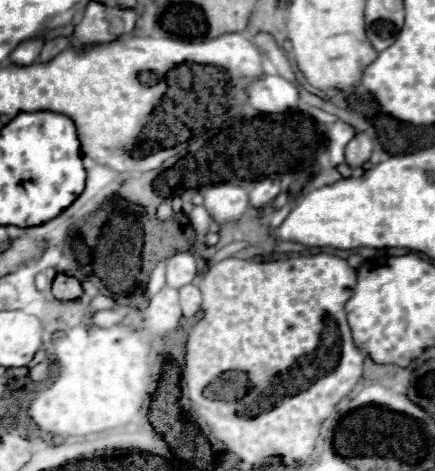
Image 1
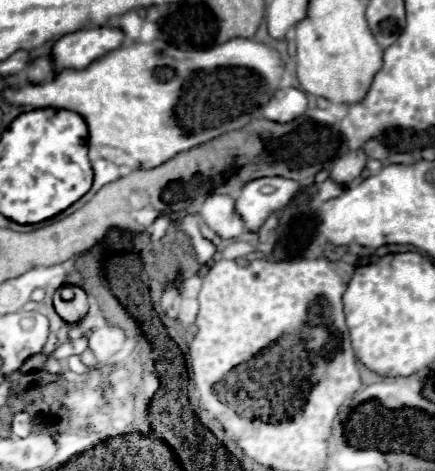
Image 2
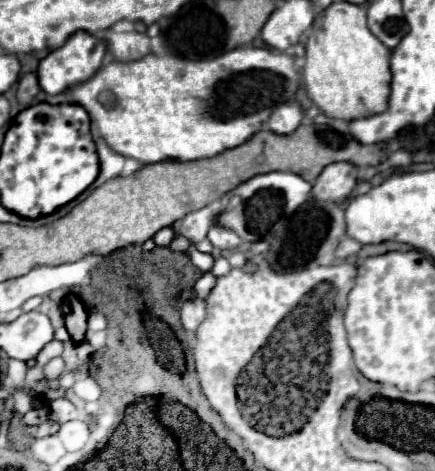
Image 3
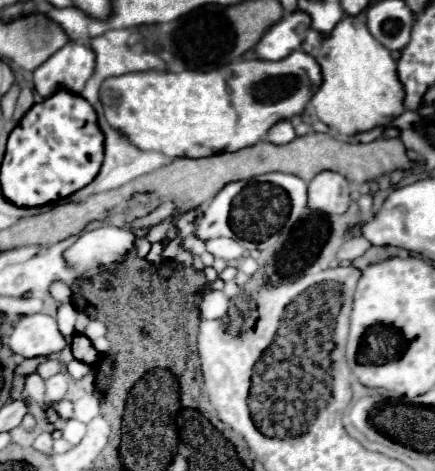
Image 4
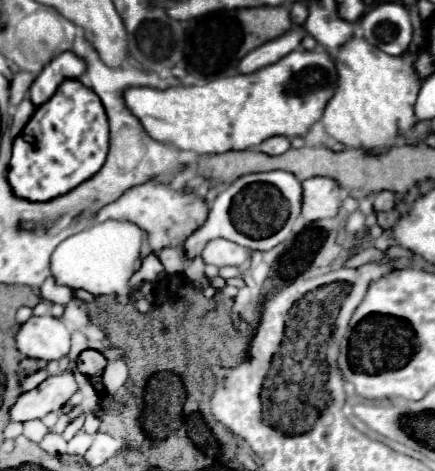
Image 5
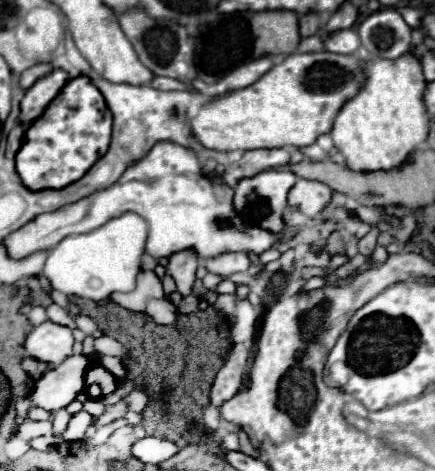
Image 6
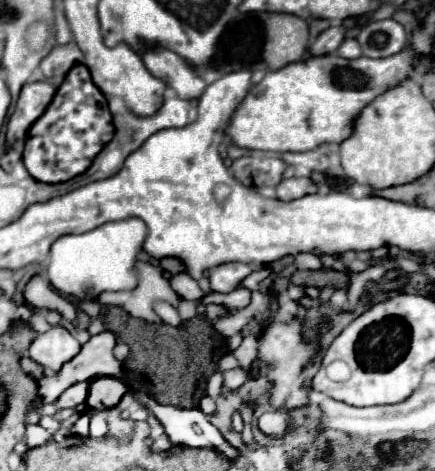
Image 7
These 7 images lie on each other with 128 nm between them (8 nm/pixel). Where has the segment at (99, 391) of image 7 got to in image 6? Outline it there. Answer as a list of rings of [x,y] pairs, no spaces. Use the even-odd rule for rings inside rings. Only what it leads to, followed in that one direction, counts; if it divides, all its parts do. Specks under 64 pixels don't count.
[[[96,366],[96,368],[90,368],[88,376],[86,376],[86,388],[92,386],[92,384],[98,384],[100,390],[102,390],[102,396],[108,396],[116,390],[118,378],[114,378],[114,374],[104,370],[102,366]]]

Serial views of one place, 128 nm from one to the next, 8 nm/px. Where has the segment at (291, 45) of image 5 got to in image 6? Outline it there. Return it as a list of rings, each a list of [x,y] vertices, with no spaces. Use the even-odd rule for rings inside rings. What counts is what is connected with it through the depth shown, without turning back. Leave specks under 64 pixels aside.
[[[262,56],[260,60],[246,62],[246,64],[238,66],[236,70],[228,72],[216,84],[206,84],[202,80],[196,80],[196,82],[192,82],[192,86],[198,92],[202,92],[204,96],[208,96],[208,98],[218,98],[218,96],[224,96],[224,94],[228,94],[232,90],[240,90],[240,88],[246,88],[246,86],[254,84],[270,68],[272,68],[272,58],[270,56]]]

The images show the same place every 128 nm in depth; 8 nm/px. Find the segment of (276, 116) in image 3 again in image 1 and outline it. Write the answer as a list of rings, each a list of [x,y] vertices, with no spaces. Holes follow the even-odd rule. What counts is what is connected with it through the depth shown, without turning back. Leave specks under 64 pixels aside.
[[[264,76],[248,86],[250,104],[262,114],[280,114],[300,102],[300,90],[294,82],[280,76]]]

